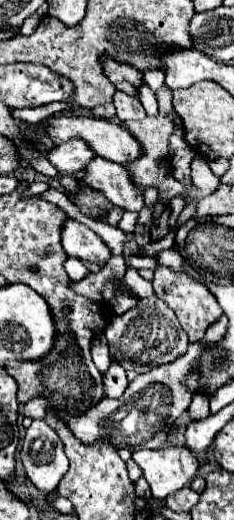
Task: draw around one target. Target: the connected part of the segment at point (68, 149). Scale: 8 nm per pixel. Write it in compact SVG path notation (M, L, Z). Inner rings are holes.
M76 140L76 142L58 144L46 150L44 156L60 174L74 174L78 170L84 170L86 162L90 162L96 154L90 150L90 146L86 146L86 142Z

